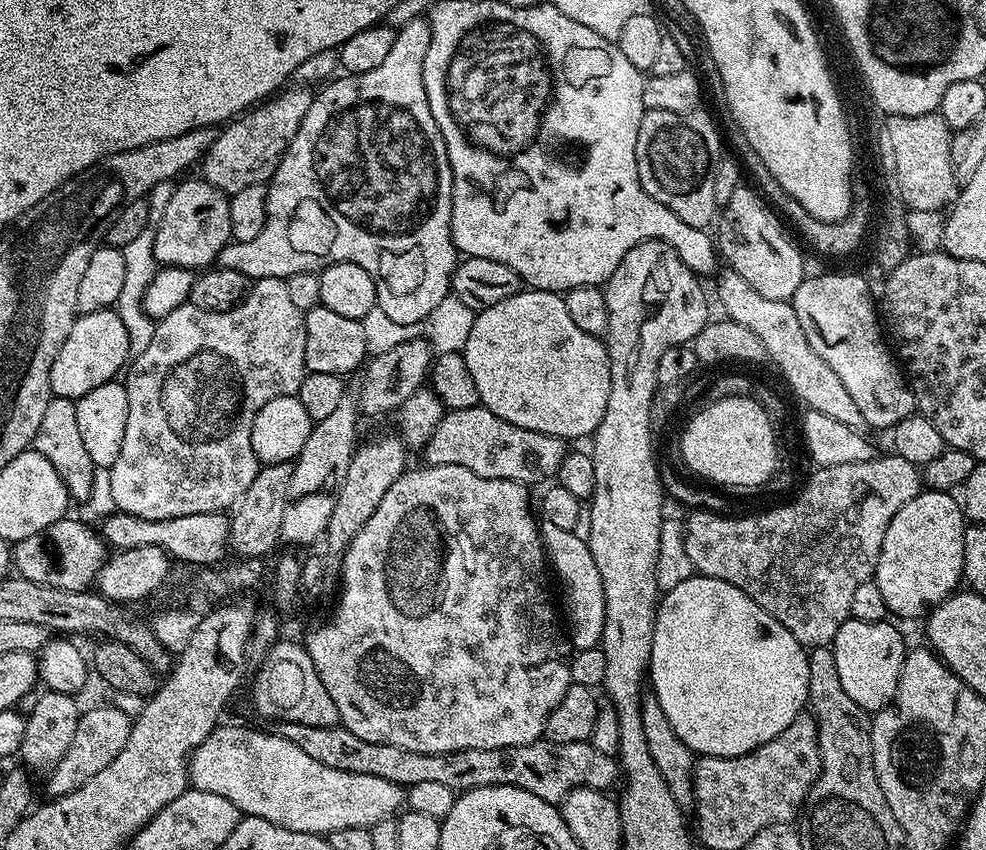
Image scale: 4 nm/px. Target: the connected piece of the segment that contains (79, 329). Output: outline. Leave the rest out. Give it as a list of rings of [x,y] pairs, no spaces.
[[[103,308],[77,315],[74,326],[70,326],[70,334],[66,334],[66,342],[62,342],[62,350],[58,350],[58,358],[54,358],[54,366],[50,366],[52,395],[80,400],[82,394],[90,394],[94,386],[117,379],[129,360],[126,326],[115,310]]]

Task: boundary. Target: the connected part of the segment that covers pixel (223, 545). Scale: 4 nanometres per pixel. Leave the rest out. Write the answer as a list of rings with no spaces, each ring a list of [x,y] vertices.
[[[119,510],[113,511],[113,516],[104,520],[104,525],[99,525],[98,531],[104,538],[109,549],[133,548],[134,546],[162,546],[173,561],[184,564],[200,564],[199,566],[216,566],[230,552],[230,526],[229,517],[224,512],[207,512],[206,514],[186,514],[182,518],[166,518],[165,520],[147,520],[138,518],[134,514],[126,514]]]

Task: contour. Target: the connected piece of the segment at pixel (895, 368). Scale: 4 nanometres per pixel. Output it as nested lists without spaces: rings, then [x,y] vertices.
[[[832,270],[822,277],[805,279],[790,302],[802,330],[806,330],[806,339],[814,346],[814,354],[838,374],[869,429],[890,430],[917,411],[914,394],[882,331],[877,301],[872,301],[872,292],[862,277]]]

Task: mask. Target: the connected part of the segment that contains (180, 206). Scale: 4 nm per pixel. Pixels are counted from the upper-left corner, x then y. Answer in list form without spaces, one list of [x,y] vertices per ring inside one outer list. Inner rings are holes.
[[[203,178],[183,180],[173,187],[166,210],[155,221],[154,258],[166,268],[204,270],[219,261],[220,252],[232,240],[230,196]]]

